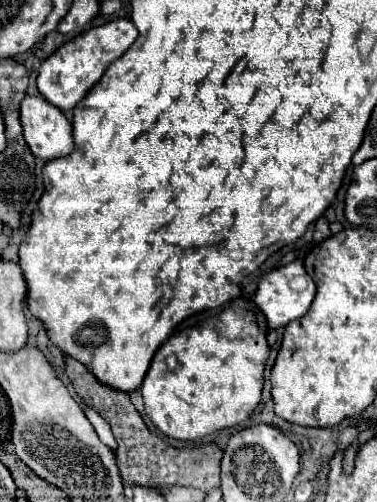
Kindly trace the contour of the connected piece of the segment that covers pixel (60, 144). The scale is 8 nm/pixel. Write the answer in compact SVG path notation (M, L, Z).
M26 96L20 112L26 144L32 154L42 160L54 160L72 152L72 126L50 102L36 96Z

